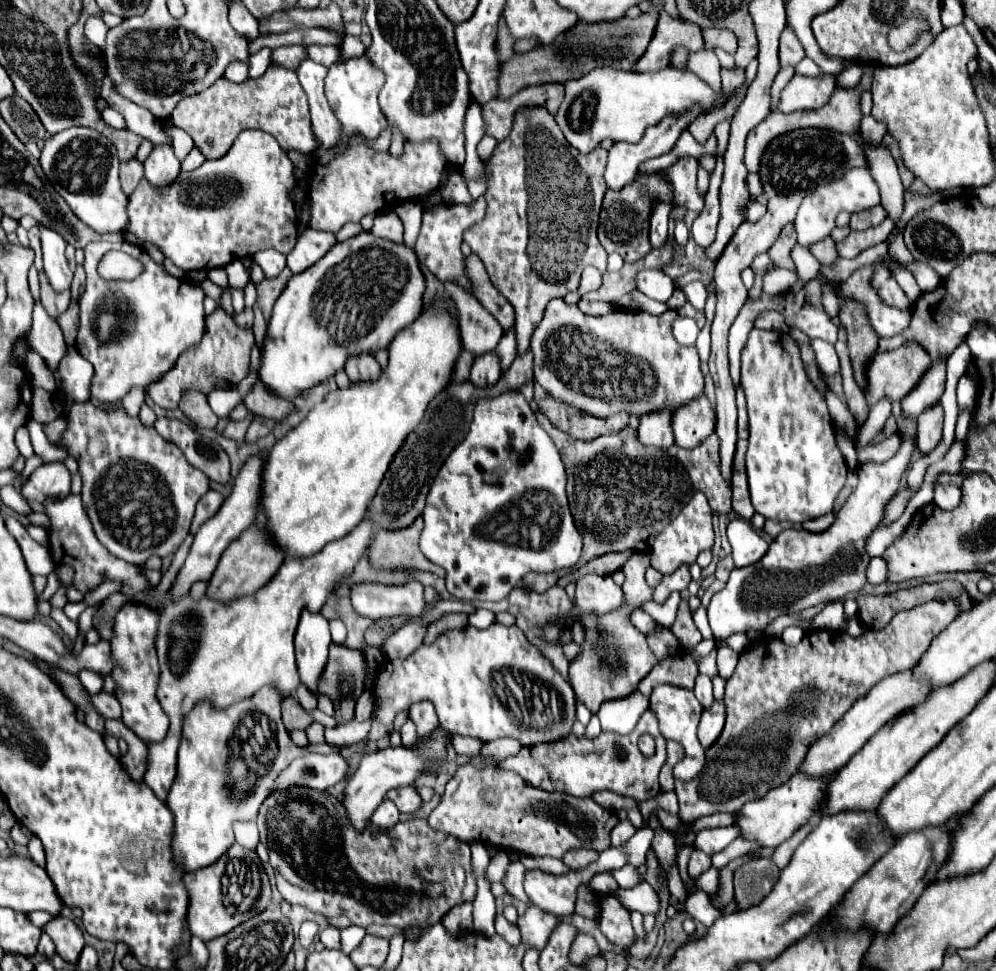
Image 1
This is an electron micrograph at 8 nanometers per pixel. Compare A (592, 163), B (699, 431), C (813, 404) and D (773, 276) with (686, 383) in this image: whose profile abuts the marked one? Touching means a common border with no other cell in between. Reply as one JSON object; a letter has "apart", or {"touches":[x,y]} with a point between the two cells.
{"A":{"touches":[541,318]},"B":{"touches":[688,402]},"C":"apart","D":"apart"}

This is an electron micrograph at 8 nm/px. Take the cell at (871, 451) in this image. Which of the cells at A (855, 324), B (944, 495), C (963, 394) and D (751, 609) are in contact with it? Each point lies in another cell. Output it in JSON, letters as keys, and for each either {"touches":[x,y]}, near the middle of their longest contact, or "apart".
{"A":"apart","B":"apart","C":"apart","D":{"touches":[885,460]}}

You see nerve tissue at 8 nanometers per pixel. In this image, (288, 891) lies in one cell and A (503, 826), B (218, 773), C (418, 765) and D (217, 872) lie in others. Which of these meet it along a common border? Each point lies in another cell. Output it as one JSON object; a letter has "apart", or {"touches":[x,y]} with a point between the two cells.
{"A":{"touches":[446,833]},"B":{"touches":[260,807]},"C":{"touches":[349,820]},"D":"apart"}

